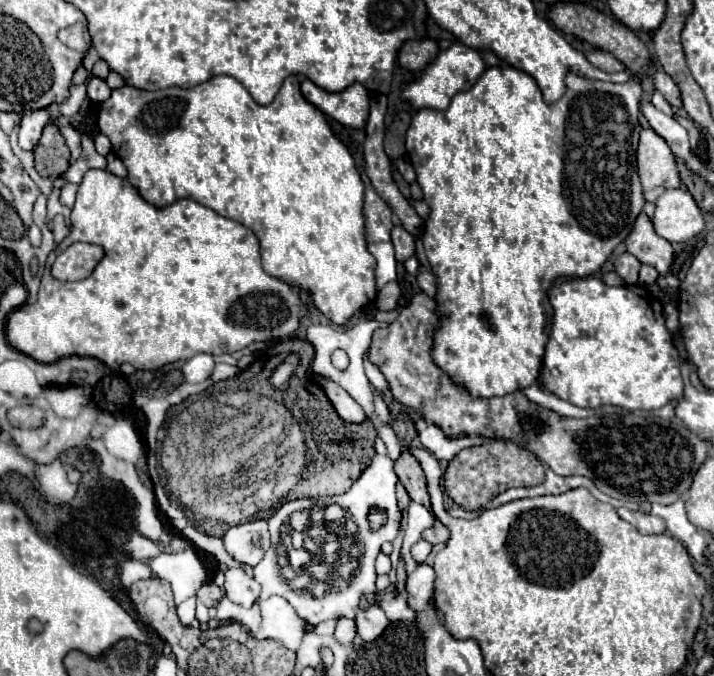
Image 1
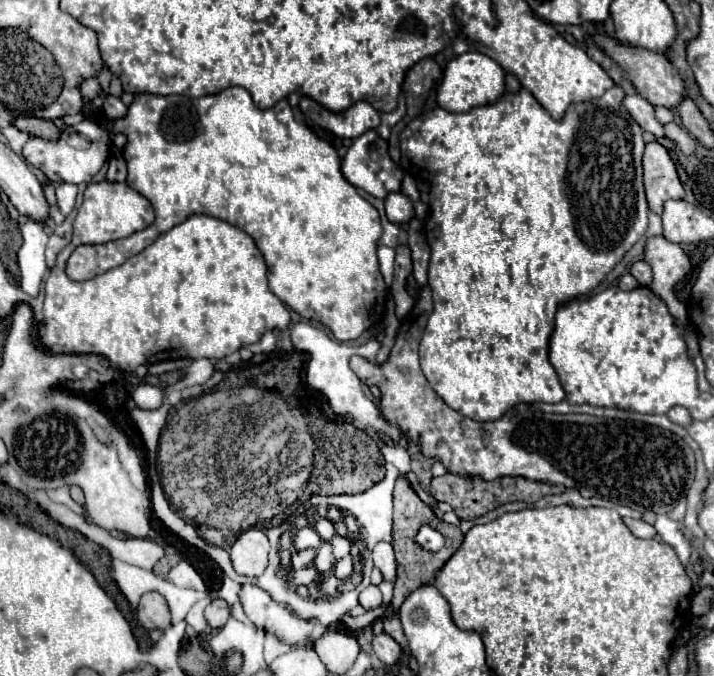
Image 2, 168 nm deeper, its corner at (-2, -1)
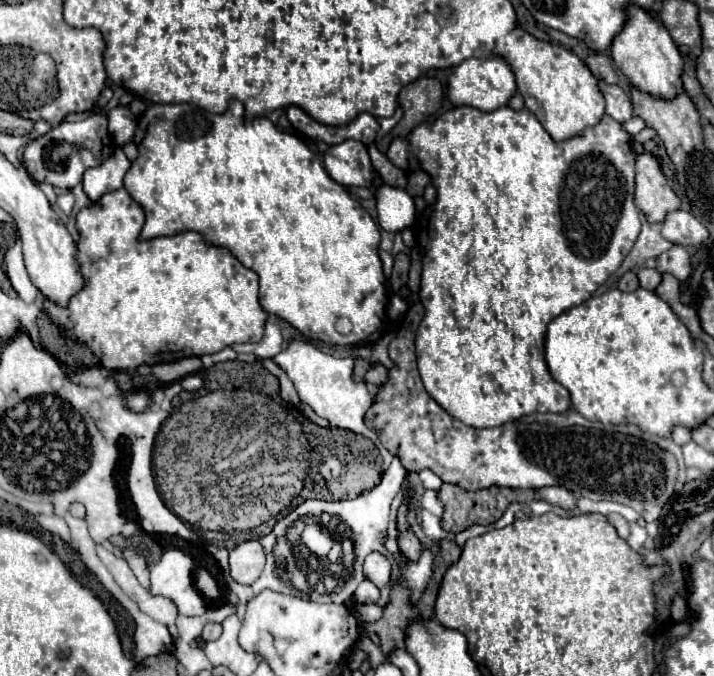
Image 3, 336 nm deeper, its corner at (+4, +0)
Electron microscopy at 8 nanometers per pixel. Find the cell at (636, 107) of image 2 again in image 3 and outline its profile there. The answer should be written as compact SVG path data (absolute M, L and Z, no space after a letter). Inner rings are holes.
M599 82L599 88L605 96L607 114L611 114L611 118L615 118L617 122L627 122L633 118L633 106L625 90L621 90L619 86L605 84L605 82Z

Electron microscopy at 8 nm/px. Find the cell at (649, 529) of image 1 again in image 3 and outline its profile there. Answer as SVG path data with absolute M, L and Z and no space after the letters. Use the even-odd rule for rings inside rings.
M609 514L607 518L609 518L609 522L617 528L617 534L619 534L621 538L629 538L629 522L627 522L623 516L619 516L619 514Z

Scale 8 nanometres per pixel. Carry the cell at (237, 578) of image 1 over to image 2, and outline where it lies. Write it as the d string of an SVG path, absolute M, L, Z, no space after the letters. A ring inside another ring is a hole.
M257 585L241 587L241 603L247 617L261 631L273 633L287 645L311 645L315 643L315 619L303 619L289 609L281 607L271 595Z

